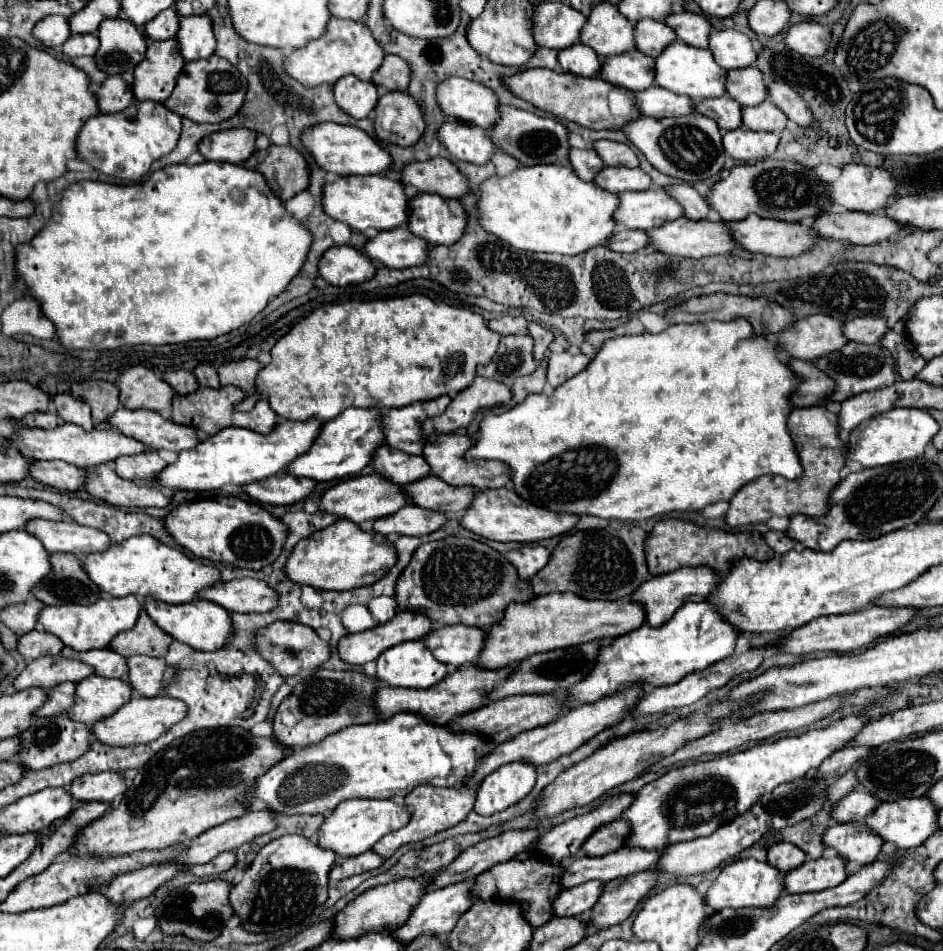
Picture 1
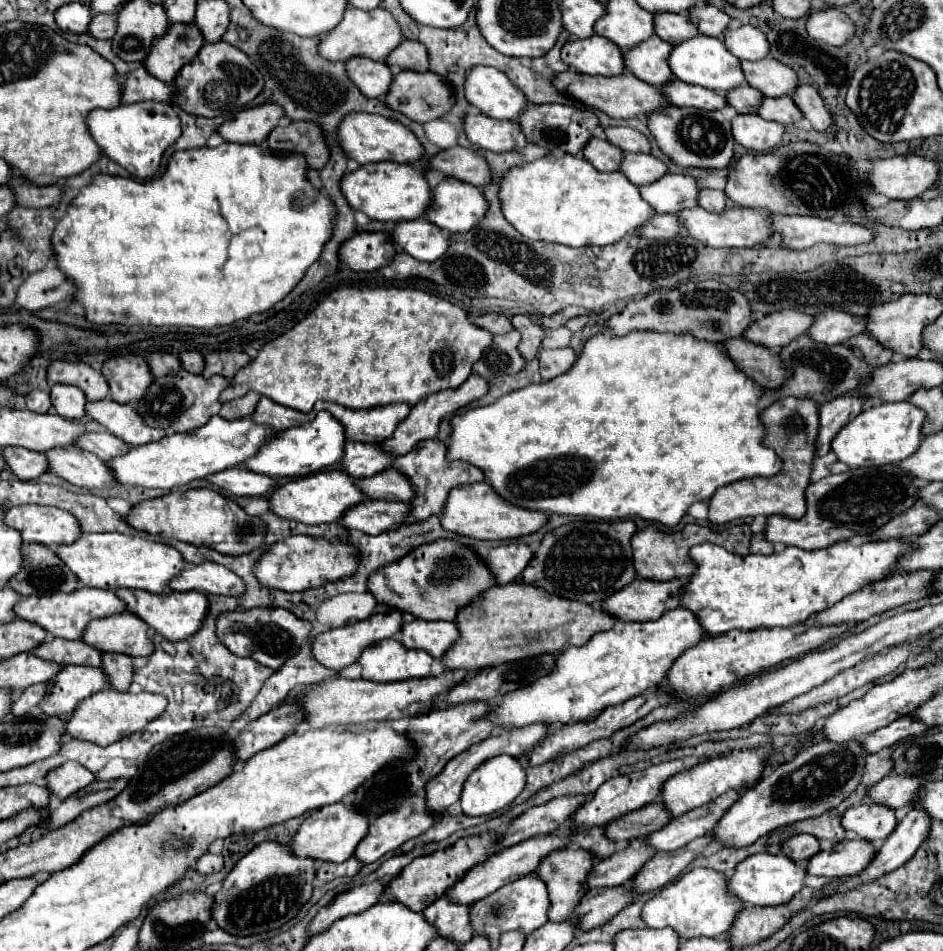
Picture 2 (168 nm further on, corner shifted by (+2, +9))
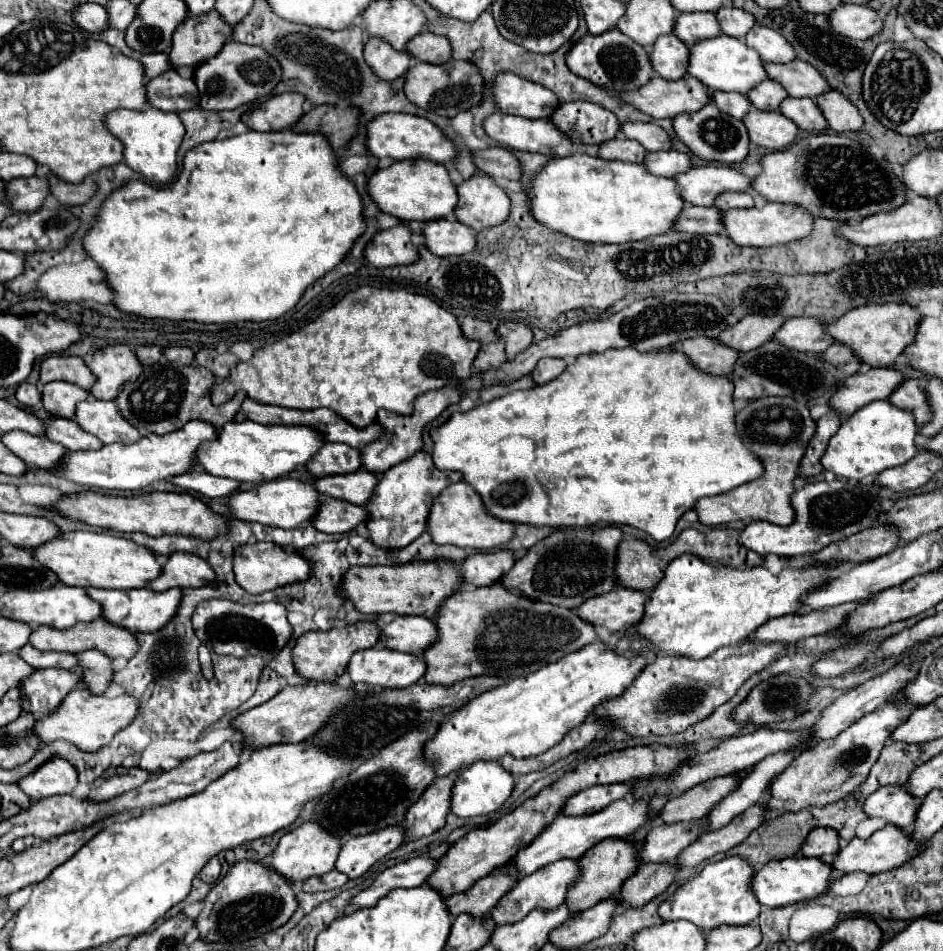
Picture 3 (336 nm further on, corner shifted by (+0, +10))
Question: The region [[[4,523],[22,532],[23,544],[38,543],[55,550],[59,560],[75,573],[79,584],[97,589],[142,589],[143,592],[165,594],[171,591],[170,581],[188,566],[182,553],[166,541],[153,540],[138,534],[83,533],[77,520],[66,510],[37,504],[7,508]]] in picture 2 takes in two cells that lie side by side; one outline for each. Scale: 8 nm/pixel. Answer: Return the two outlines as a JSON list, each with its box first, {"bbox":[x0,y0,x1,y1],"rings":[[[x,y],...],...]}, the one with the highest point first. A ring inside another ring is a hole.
[{"bbox":[4,504,83,550],"rings":[[[37,504],[7,508],[4,523],[22,532],[23,544],[38,543],[58,550],[83,535],[77,520],[66,510]]]},{"bbox":[55,532,188,594],"rings":[[[118,532],[83,533],[74,543],[59,546],[55,553],[75,573],[80,585],[106,590],[131,588],[165,594],[171,591],[170,581],[188,566],[182,553],[166,541]]]}]

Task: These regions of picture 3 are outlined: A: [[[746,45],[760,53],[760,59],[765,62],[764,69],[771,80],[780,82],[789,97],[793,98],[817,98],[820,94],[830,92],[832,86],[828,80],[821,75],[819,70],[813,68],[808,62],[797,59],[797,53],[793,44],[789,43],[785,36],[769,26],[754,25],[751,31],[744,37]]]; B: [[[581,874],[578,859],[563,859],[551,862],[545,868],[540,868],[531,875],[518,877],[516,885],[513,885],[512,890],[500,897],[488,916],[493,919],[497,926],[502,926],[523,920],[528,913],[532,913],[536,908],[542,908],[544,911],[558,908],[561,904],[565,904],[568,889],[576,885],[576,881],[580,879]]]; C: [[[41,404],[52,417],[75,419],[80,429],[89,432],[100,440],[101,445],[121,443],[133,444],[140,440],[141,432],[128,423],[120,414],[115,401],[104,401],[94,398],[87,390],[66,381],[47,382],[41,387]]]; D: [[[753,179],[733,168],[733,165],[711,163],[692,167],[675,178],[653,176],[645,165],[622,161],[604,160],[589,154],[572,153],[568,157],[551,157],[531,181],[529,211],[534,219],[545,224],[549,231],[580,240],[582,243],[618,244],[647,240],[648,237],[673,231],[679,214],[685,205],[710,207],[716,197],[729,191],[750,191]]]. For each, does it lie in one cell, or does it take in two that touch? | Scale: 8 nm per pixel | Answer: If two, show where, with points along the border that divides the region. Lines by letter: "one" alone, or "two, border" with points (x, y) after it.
A: two, border (796, 59), (787, 63), (765, 63)
B: one
C: two, border (91, 395), (83, 399), (76, 406), (73, 418)
D: two, border (675, 178), (679, 196), (685, 204)

